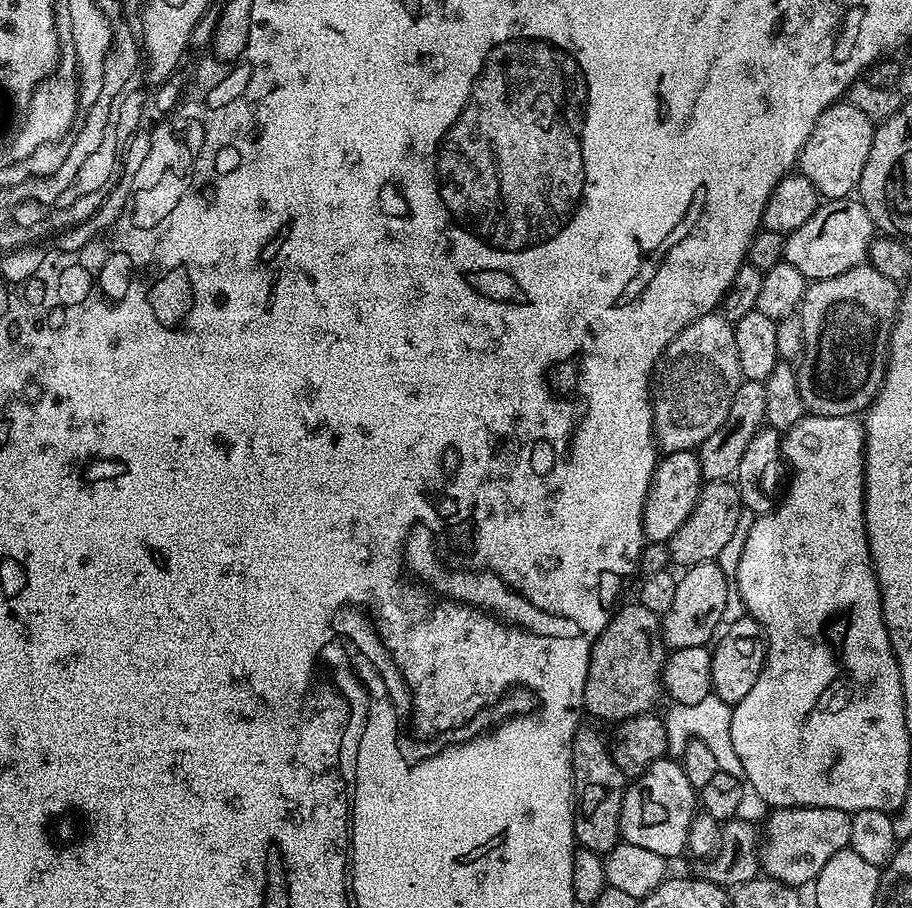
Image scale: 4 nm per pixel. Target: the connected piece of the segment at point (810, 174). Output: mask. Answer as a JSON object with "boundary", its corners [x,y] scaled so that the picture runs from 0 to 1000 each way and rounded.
{"boundary":[[[931,112],[910,116],[897,130],[884,161],[877,166],[876,193],[888,196],[904,220],[924,220],[943,206],[950,174],[954,174],[958,135],[940,117]]]}

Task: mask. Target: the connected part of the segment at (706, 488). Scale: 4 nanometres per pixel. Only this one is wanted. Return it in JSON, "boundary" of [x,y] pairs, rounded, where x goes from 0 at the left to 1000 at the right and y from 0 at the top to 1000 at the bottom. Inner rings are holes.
{"boundary":[[[777,529],[768,539],[768,547],[763,559],[743,579],[743,584],[732,596],[732,610],[738,622],[746,628],[753,628],[765,623],[770,619],[788,618],[792,601],[796,601],[800,588],[805,588],[805,579],[809,579],[809,570],[814,563],[811,554],[811,539],[798,529]]]}

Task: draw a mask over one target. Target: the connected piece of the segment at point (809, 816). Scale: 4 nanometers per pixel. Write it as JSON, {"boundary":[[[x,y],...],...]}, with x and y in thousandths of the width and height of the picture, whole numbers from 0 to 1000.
{"boundary":[[[852,890],[841,895],[842,904],[836,907],[836,924],[831,930],[837,964],[859,974],[889,975],[895,964],[919,941],[932,931],[934,900],[923,892],[909,890]]]}

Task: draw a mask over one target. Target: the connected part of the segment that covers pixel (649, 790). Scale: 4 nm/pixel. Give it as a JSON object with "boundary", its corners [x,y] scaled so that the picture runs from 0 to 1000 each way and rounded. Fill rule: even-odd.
{"boundary":[[[736,835],[718,837],[711,843],[705,854],[694,858],[686,867],[682,883],[682,896],[680,898],[680,919],[683,928],[704,932],[708,936],[717,936],[717,941],[729,945],[738,945],[754,933],[754,920],[757,919],[757,905],[765,893],[765,872],[757,866],[757,861],[750,851],[749,840],[741,841]]]}

